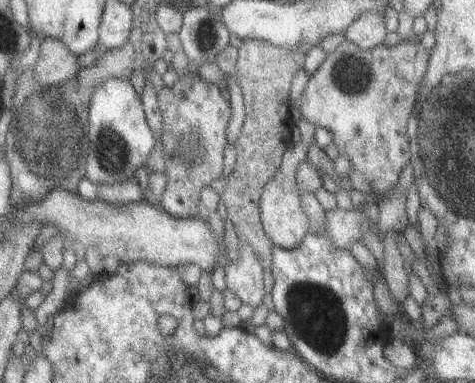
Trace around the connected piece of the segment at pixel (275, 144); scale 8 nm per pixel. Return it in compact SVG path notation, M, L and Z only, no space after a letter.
M242 40L237 48L237 59L234 64L234 79L238 84L243 97L244 122L240 129L240 135L233 144L235 151L235 166L230 174L224 177L225 186L219 194L220 200L223 201L227 217L227 221L232 223L234 231L237 235L238 243L246 242L257 255L260 269L270 269L270 248L273 246L266 234L261 228L259 218L259 195L261 194L263 185L276 173L278 166L281 164L282 154L287 147L291 147L292 142L292 123L291 113L288 101L288 93L290 89L291 79L296 75L298 70L302 68L304 62L304 54L296 48L280 48L270 46L266 42L259 40Z

